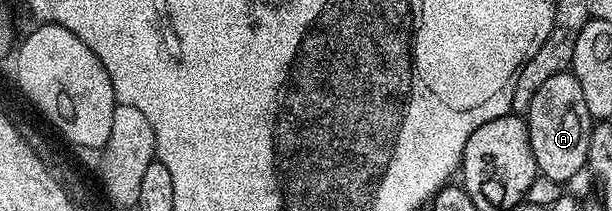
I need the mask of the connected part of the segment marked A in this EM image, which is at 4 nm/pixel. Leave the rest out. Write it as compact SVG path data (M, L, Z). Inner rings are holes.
M572 71L555 74L547 78L543 86L539 86L535 98L531 98L527 123L531 150L535 154L540 175L568 182L577 171L585 168L587 146L595 121L589 115L587 101L583 99L583 90L573 77Z

